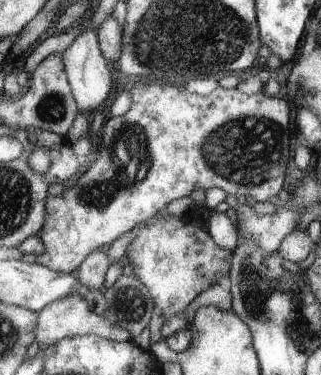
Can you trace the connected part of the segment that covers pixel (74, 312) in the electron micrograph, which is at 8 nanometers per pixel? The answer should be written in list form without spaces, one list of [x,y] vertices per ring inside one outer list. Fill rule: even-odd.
[[[80,293],[71,294],[69,298],[61,298],[46,305],[40,311],[40,320],[36,334],[36,341],[39,342],[42,347],[54,344],[63,338],[72,338],[87,334],[95,334],[116,342],[128,342],[132,340],[132,335],[127,329],[113,323],[113,321],[107,319],[105,316],[99,315],[92,309],[88,299]]]

